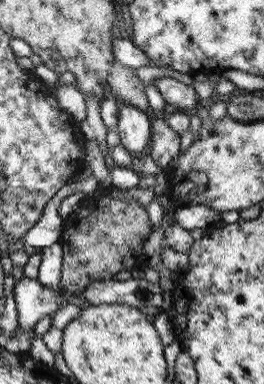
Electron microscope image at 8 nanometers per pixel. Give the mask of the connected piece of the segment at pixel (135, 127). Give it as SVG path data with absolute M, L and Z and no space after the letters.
M125 102L118 106L117 132L120 143L127 149L132 157L135 153L142 152L151 139L151 122L147 112Z

